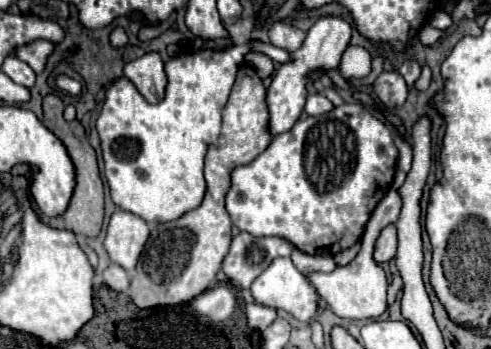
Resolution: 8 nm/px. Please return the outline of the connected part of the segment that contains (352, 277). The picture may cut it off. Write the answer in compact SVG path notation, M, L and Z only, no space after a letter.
M391 188L383 196L383 200L377 204L377 208L373 210L369 222L367 222L365 234L361 238L361 250L359 250L357 258L347 266L335 268L329 274L323 274L323 272L309 274L309 280L315 286L317 294L329 304L329 308L337 316L353 318L353 320L375 320L387 310L387 278L385 278L383 268L373 260L373 246L375 246L375 240L379 238L381 230L385 226L397 222L399 212L401 212L401 196L397 194L395 188Z

